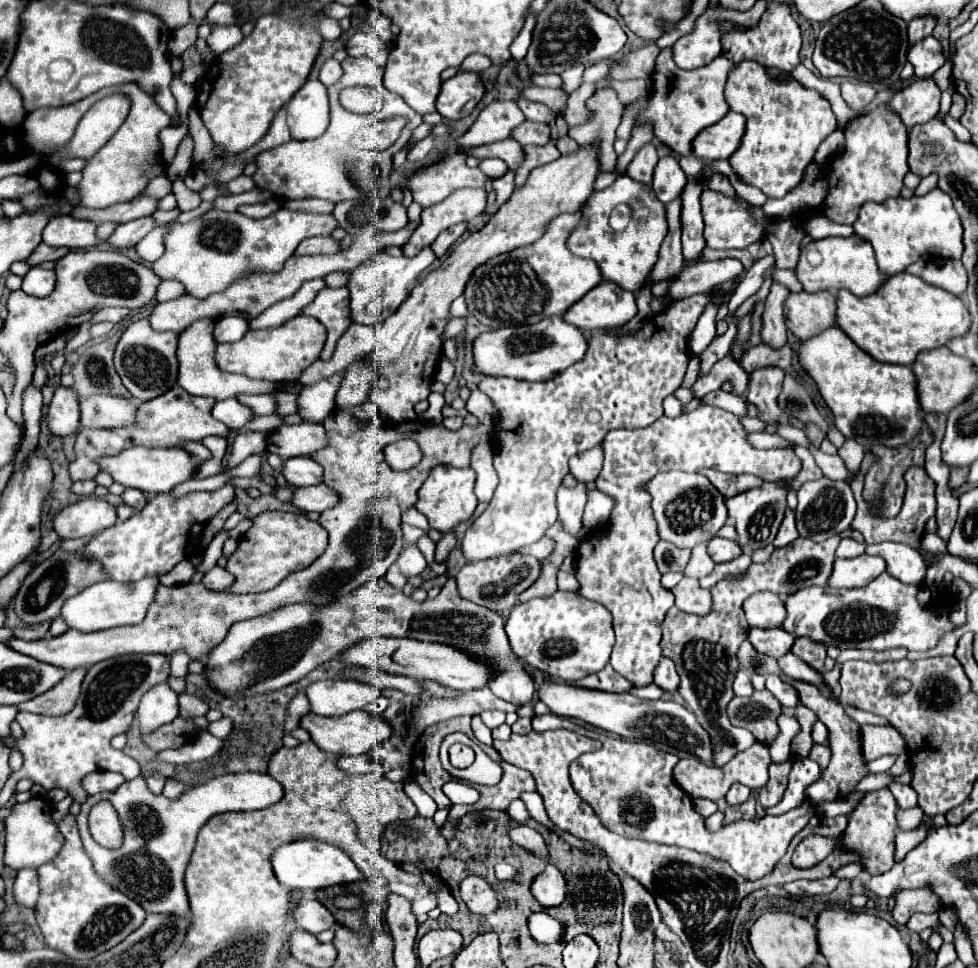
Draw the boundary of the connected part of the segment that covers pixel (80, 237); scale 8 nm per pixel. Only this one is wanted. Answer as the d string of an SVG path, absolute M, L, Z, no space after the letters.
M72 215L54 217L42 235L42 241L52 247L68 247L68 249L88 249L104 243L96 235L94 221L80 221Z

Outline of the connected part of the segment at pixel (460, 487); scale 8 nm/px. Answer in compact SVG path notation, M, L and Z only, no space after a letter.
M436 465L430 471L428 479L422 483L422 487L418 489L416 509L428 519L432 529L438 529L440 533L450 533L460 523L470 521L476 511L478 497L474 493L474 483L476 483L476 471L472 467L458 469L452 465Z

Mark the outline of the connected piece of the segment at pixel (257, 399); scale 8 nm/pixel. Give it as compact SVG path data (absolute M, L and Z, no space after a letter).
M238 395L238 401L248 405L256 415L272 415L276 409L272 395Z

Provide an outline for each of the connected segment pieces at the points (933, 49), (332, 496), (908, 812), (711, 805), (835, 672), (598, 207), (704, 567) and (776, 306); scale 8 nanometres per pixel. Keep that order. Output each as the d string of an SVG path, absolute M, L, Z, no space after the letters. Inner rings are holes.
M924 37L918 45L912 45L908 51L908 61L914 67L916 77L932 77L944 65L942 45L936 37Z
M312 485L312 487L296 487L292 493L292 505L300 507L302 511L318 511L322 513L324 509L330 509L336 505L338 495L330 487L322 485Z
M920 807L914 809L898 809L898 827L902 831L910 831L914 827L918 827L918 823L922 821L924 811Z
M694 799L694 809L704 818L714 814L718 807L715 802L707 799Z
M836 662L834 668L830 671L828 671L824 675L824 681L826 681L826 684L832 689L833 693L836 695L837 693L837 687L839 685L839 678L840 678L840 664Z
M624 175L618 177L618 181L614 181L614 185L610 185L608 189L596 191L586 201L586 205L582 207L582 221L566 239L566 247L576 257L596 261L602 279L616 281L616 285L626 291L638 291L638 287L642 285L642 281L646 281L656 263L656 253L664 235L664 205L658 201L658 197L654 197L650 185L638 185L638 181L632 181L628 175ZM620 205L628 205L632 209L630 223L624 231L616 231L614 227L610 227L610 215Z
M702 543L702 545L698 545L698 547L694 547L694 551L692 551L692 557L690 557L690 561L688 561L688 565L686 565L686 569L684 569L684 575L686 577L706 577L706 575L710 575L710 571L714 569L714 561L710 559L710 555L706 553L706 543Z
M774 283L770 287L770 293L764 303L764 313L762 313L762 343L782 349L786 345L786 325L784 325L784 313L782 313L782 303L788 297L788 289Z

